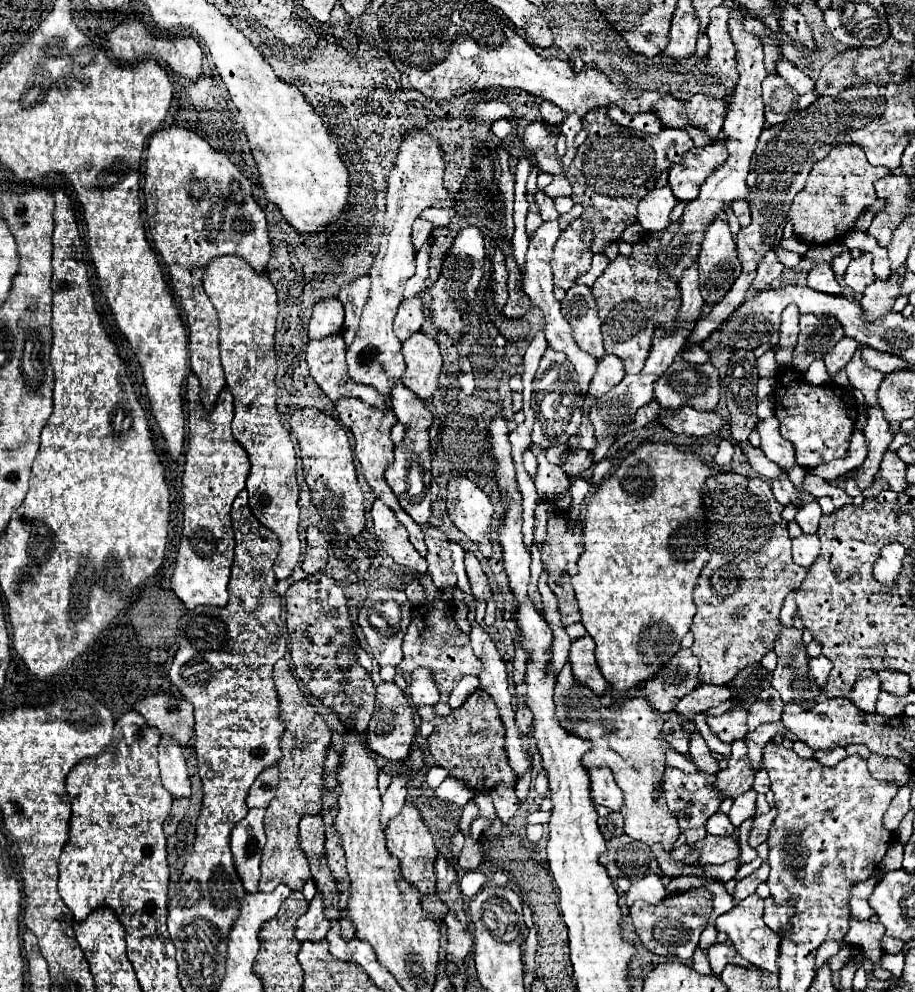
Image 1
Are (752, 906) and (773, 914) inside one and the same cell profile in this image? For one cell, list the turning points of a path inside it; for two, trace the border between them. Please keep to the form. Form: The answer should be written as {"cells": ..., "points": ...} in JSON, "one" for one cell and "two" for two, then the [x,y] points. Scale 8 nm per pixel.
{"cells":"two","points":[[764,900],[764,923],[766,923],[775,933],[777,933],[777,935],[780,935],[780,937]]}

